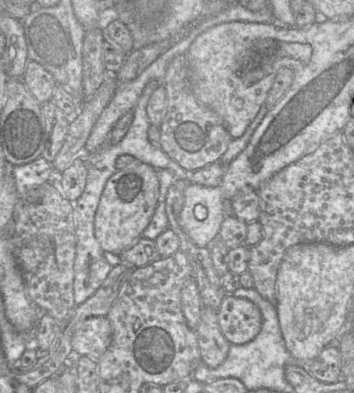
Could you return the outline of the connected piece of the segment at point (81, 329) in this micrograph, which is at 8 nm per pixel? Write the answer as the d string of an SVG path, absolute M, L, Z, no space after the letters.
M93 316L85 319L74 331L72 350L80 355L98 359L109 347L112 328L106 316Z

